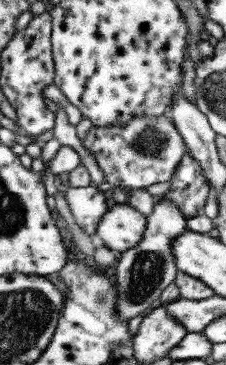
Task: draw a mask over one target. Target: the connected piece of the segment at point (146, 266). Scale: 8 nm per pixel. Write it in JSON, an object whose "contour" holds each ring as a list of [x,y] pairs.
{"contour":[[[156,196],[155,207],[152,214],[147,216],[147,229],[142,239],[136,248],[127,250],[121,253],[121,258],[113,267],[113,275],[115,276],[116,286],[119,288],[119,319],[123,321],[132,320],[136,316],[145,316],[149,314],[156,305],[160,304],[164,289],[177,279],[179,271],[176,264],[176,257],[173,251],[173,242],[179,234],[184,234],[187,231],[187,216],[175,206],[174,202],[168,200],[164,196]]]}

